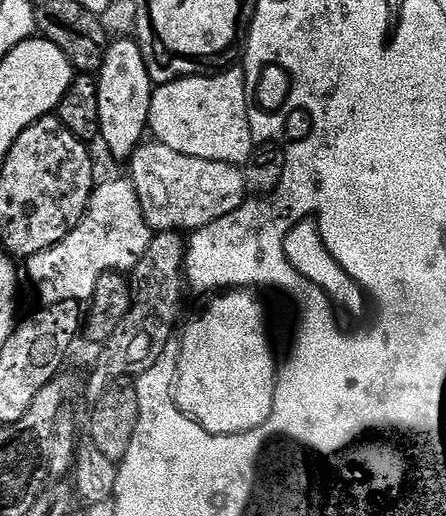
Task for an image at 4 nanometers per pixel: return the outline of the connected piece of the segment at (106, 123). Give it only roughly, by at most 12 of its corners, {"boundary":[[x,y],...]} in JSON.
{"boundary":[[135,37],[109,41],[98,71],[99,141],[131,159],[154,83]]}

